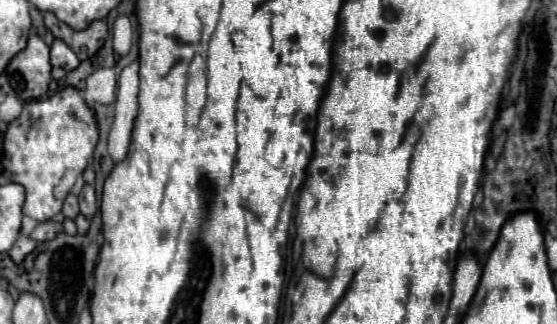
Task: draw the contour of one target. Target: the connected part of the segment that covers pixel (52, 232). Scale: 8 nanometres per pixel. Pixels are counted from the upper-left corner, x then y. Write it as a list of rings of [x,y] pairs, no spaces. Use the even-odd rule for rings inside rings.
[[[47,220],[47,222],[37,224],[37,228],[33,230],[31,238],[33,238],[33,240],[53,240],[61,230],[63,230],[63,224],[61,224],[61,222]]]

